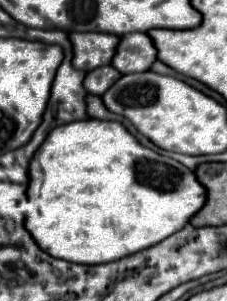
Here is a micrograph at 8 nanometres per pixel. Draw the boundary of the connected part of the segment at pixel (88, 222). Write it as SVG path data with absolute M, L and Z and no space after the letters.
M83 119L83 121L67 123L63 127L55 127L47 135L43 145L35 151L33 161L29 165L27 199L29 199L29 207L27 207L25 227L33 235L33 239L41 245L41 249L45 253L49 253L51 257L57 257L57 259L67 259L71 263L99 265L99 263L111 263L111 261L129 257L129 255L133 255L137 251L143 251L143 249L151 247L151 245L157 245L159 241L163 241L169 235L183 229L191 221L191 217L195 213L199 213L199 209L203 209L203 205L207 201L207 189L203 189L203 185L199 183L199 179L195 177L195 173L191 169L187 169L183 163L179 163L179 161L175 161L175 159L171 159L167 155L161 155L161 153L141 145L121 123L117 123L117 121L99 121L99 119Z

